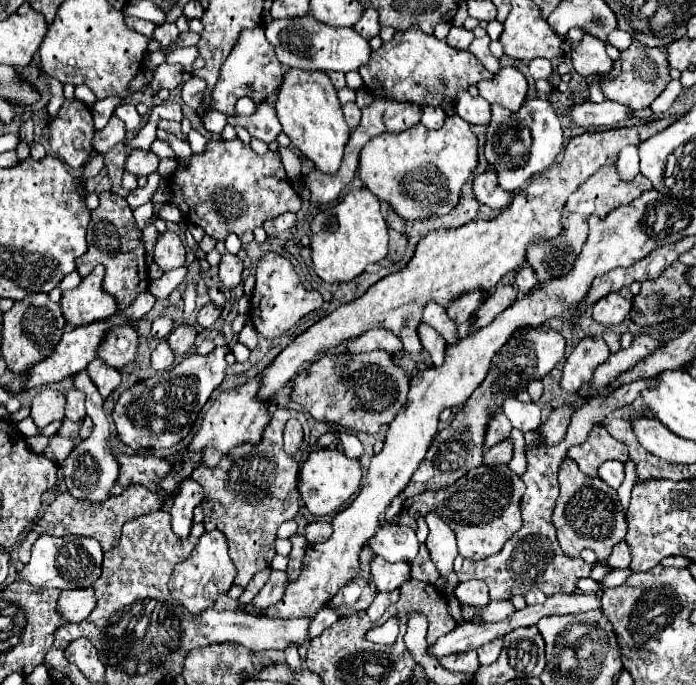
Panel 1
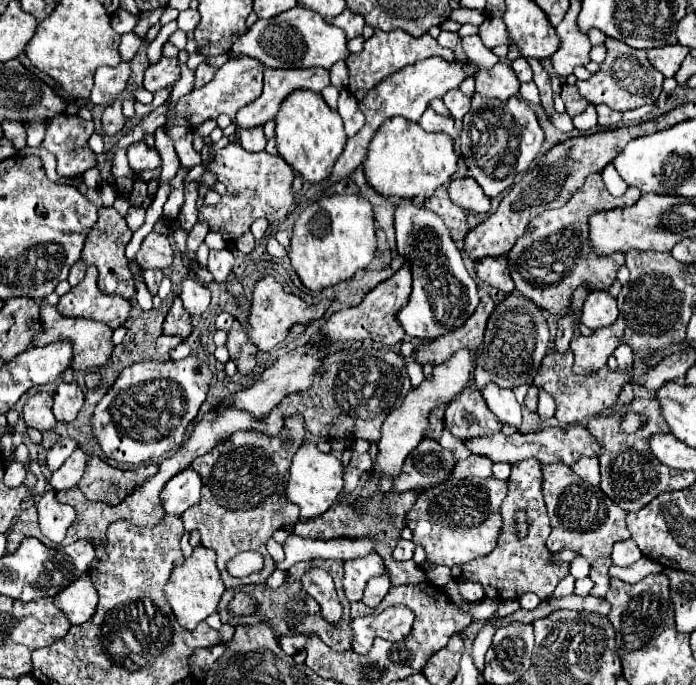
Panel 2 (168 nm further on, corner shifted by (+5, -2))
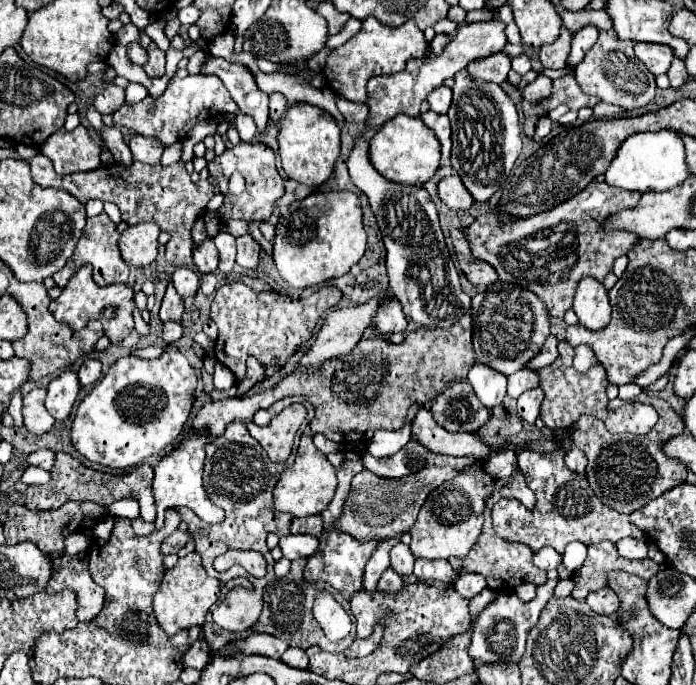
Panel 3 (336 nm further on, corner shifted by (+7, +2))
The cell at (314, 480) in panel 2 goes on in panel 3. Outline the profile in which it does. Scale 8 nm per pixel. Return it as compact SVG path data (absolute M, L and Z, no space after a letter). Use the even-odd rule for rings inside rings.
M303 434L301 442L299 442L299 448L297 448L295 462L281 472L281 478L279 478L277 486L273 488L273 506L279 512L287 512L295 518L321 514L325 510L325 506L329 506L329 502L335 494L335 488L337 488L335 468L327 462L325 454L321 454L315 448L315 444L311 440L311 434Z

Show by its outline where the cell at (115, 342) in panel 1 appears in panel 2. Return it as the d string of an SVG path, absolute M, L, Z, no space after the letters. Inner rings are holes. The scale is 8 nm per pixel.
M41 302L41 320L43 320L45 332L35 336L33 346L47 346L49 342L71 340L73 342L73 354L75 354L71 368L93 370L93 368L99 368L99 366L107 364L107 360L111 358L111 352L115 348L115 344L111 340L113 330L109 326L103 326L103 322L91 322L91 320L83 320L83 318L65 318L57 312L55 306L49 306L45 302Z

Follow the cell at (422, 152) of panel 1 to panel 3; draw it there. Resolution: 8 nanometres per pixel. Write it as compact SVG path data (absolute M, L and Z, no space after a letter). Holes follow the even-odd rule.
M397 114L389 122L385 122L379 128L379 132L371 138L369 156L371 156L373 166L381 170L381 174L385 174L387 180L393 180L399 184L423 186L439 168L441 146L435 134L419 118Z

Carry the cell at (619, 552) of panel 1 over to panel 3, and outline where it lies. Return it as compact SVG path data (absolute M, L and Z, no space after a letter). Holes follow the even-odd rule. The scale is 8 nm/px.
M623 538L617 542L617 550L627 560L643 560L647 558L647 544L635 538Z

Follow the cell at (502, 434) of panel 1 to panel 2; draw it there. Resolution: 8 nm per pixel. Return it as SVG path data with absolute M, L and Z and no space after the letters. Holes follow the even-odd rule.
M467 388L447 406L445 428L449 428L453 436L457 436L461 440L467 440L467 438L479 438L479 436L493 436L493 434L501 432L503 424L491 414L491 410L487 410L487 404L483 402L481 392L475 390L475 388Z

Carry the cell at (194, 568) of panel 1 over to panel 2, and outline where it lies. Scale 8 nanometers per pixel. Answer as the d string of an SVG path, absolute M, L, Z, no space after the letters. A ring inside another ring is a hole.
M197 546L193 550L193 554L189 558L185 558L185 562L171 572L171 576L165 584L167 602L171 604L177 622L187 630L195 630L195 626L201 620L205 620L209 614L215 612L223 592L225 592L225 586L223 586L219 570L215 566L215 552L207 550L205 546Z

